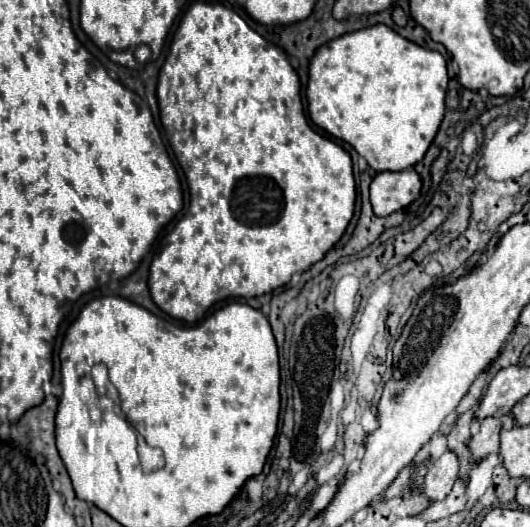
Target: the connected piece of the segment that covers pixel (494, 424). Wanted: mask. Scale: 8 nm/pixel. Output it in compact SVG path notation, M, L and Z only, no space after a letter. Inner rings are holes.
M509 414L503 418L481 420L481 430L479 430L479 434L475 434L471 438L471 444L469 444L469 450L475 458L475 464L479 464L489 454L499 452L499 434L503 428L511 428L511 426L513 426L513 418Z

